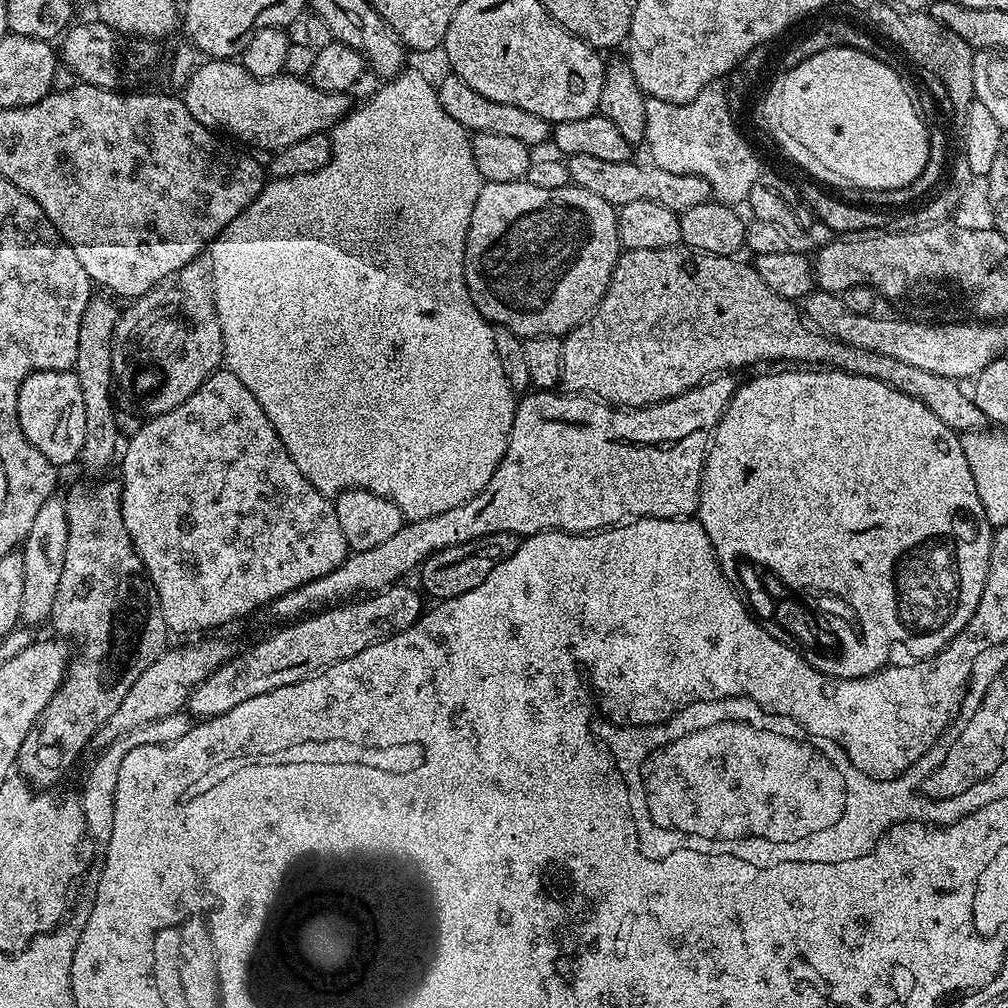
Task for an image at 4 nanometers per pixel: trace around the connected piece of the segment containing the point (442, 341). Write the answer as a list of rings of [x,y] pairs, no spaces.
[[[411,66],[405,67],[396,76],[381,84],[384,85],[381,86],[380,92],[374,93],[365,104],[360,104],[357,108],[355,105],[347,116],[342,117],[331,128],[331,162],[322,166],[322,170],[314,170],[310,174],[269,179],[265,183],[264,189],[258,194],[258,198],[254,198],[254,202],[250,202],[250,206],[246,206],[246,210],[242,214],[238,214],[238,218],[234,218],[234,222],[230,222],[224,227],[220,235],[210,245],[210,253],[212,252],[210,279],[214,307],[216,307],[218,314],[218,322],[222,326],[227,371],[235,374],[242,382],[242,386],[246,386],[246,390],[250,390],[250,394],[254,394],[254,398],[258,398],[258,406],[262,406],[262,410],[266,410],[266,418],[270,418],[270,422],[274,426],[282,446],[286,446],[294,466],[298,466],[298,470],[303,476],[324,496],[335,498],[340,493],[349,490],[367,490],[379,496],[385,496],[387,500],[394,502],[394,506],[400,508],[400,513],[404,515],[405,521],[411,522],[422,518],[434,518],[434,514],[443,514],[446,510],[454,510],[454,506],[462,506],[470,498],[477,496],[486,486],[486,482],[490,482],[494,470],[498,470],[498,462],[502,462],[502,454],[506,454],[508,435],[512,429],[518,400],[512,387],[506,382],[506,374],[502,374],[502,362],[498,362],[498,354],[494,354],[493,325],[489,324],[488,319],[477,308],[472,307],[470,290],[464,281],[466,234],[470,226],[470,214],[474,214],[474,202],[478,200],[482,183],[478,174],[478,166],[474,166],[470,133],[461,124],[454,122],[454,118],[450,118],[450,114],[446,114],[446,110],[442,110],[442,102],[438,102],[436,84],[433,81],[428,81],[418,69],[411,68]]]

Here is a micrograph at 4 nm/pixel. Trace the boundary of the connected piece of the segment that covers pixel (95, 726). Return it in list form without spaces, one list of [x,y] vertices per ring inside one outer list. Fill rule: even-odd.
[[[112,478],[93,488],[76,484],[66,495],[64,505],[68,523],[66,562],[62,562],[62,582],[58,582],[58,594],[54,594],[50,625],[57,637],[71,642],[74,648],[76,643],[80,653],[71,657],[64,681],[34,726],[30,726],[30,734],[26,734],[26,739],[22,741],[22,750],[18,750],[16,768],[19,775],[37,790],[57,787],[55,784],[67,774],[68,767],[79,758],[80,751],[91,745],[92,736],[118,710],[130,686],[170,644],[170,633],[162,618],[156,588],[144,569],[134,542],[130,542],[130,534],[126,534],[126,522],[122,522],[119,479]]]

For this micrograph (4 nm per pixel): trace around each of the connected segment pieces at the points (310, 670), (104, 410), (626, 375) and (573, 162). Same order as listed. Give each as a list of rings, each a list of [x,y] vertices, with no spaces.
[[[404,582],[394,584],[355,602],[340,602],[277,627],[280,629],[273,636],[258,641],[246,652],[237,651],[193,689],[188,696],[187,711],[196,718],[221,716],[241,702],[258,698],[258,694],[270,694],[270,690],[278,690],[278,686],[294,686],[294,682],[315,676],[334,662],[362,654],[366,646],[402,634],[402,630],[414,626],[426,608],[425,597],[416,588],[417,593],[406,585]]]
[[[93,298],[89,301],[82,314],[82,330],[78,330],[78,358],[74,371],[78,386],[82,386],[82,406],[86,406],[86,438],[82,438],[78,464],[88,472],[106,471],[111,466],[112,459],[114,464],[118,456],[118,445],[122,440],[118,427],[118,412],[112,409],[112,400],[108,397],[112,388],[114,389],[112,339],[118,319],[118,308],[111,304],[111,299],[108,300]]]
[[[677,246],[674,248],[663,248],[662,250],[624,250],[621,251],[618,262],[612,271],[612,277],[608,283],[606,294],[600,300],[600,305],[593,311],[588,319],[581,322],[576,328],[573,328],[567,336],[563,337],[562,343],[562,370],[560,378],[563,387],[572,394],[591,394],[613,406],[623,406],[626,408],[647,408],[649,404],[660,404],[663,400],[672,400],[678,394],[682,394],[691,388],[697,388],[706,380],[712,379],[713,376],[731,373],[732,368],[748,368],[751,364],[756,364],[759,360],[797,360],[800,366],[827,366],[832,370],[843,370],[852,372],[856,376],[869,376],[875,380],[888,384],[894,390],[922,402],[946,426],[950,426],[956,433],[975,432],[985,427],[986,421],[982,410],[973,402],[971,395],[964,392],[957,381],[950,378],[942,378],[942,374],[930,374],[930,370],[918,370],[918,366],[910,366],[907,362],[898,362],[898,358],[887,357],[886,354],[871,352],[862,348],[855,348],[849,344],[843,344],[842,341],[830,336],[825,336],[816,331],[807,319],[802,315],[801,309],[793,301],[787,300],[784,296],[774,294],[762,278],[758,278],[755,267],[751,263],[743,264],[740,258],[731,256],[715,256],[705,252],[695,252],[693,248]]]
[[[578,154],[567,157],[566,163],[569,181],[575,187],[596,192],[598,198],[614,206],[626,202],[658,202],[666,206],[666,210],[674,210],[679,214],[690,210],[690,206],[702,206],[713,199],[712,187],[704,178],[690,174],[670,174],[670,170],[662,170],[651,162],[635,164],[631,159],[626,162],[605,162],[590,154]]]

